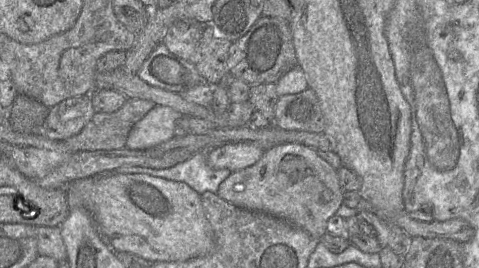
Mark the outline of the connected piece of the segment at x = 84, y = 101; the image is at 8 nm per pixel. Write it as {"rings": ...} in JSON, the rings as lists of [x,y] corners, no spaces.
{"rings":[[[91,95],[72,97],[49,108],[44,123],[33,134],[55,141],[65,141],[78,134],[96,113]]]}

